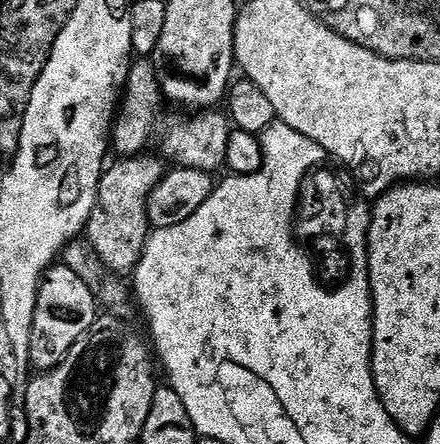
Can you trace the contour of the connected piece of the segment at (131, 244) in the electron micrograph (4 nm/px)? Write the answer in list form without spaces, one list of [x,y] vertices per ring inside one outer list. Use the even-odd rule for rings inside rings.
[[[139,154],[115,159],[115,164],[111,163],[103,171],[98,183],[96,206],[86,224],[84,239],[98,255],[98,259],[115,274],[133,273],[152,231],[146,214],[146,202],[150,191],[162,181],[164,167],[162,168],[163,161],[157,155],[150,155]]]

